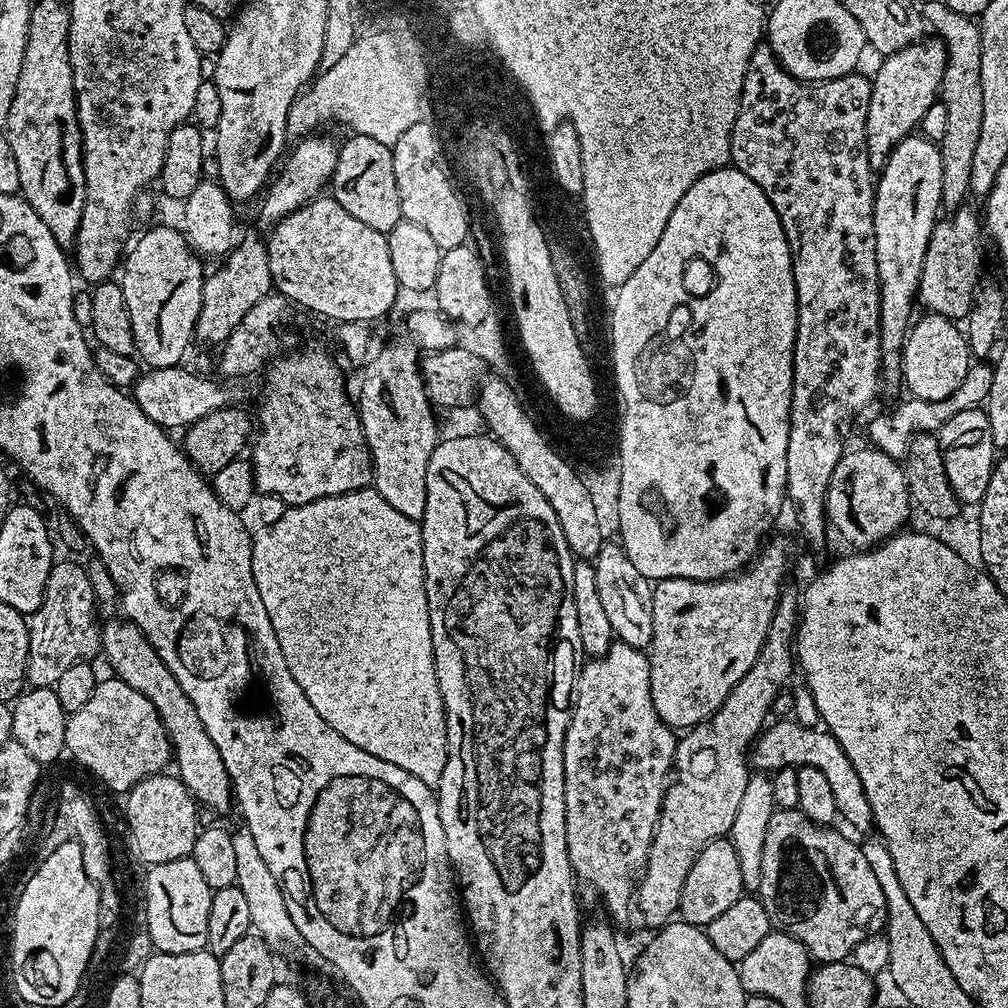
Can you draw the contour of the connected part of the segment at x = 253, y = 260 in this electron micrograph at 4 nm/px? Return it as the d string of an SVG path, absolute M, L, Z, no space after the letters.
M248 236L237 243L232 251L223 257L220 269L216 273L205 275L202 286L202 304L198 310L198 320L194 333L197 341L204 344L223 345L226 338L246 318L250 306L254 306L273 291L270 262L268 261L268 246L263 239Z

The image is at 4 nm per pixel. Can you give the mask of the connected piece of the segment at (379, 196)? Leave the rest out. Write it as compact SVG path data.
M352 134L349 137L348 141L340 144L338 162L334 166L334 174L330 181L330 195L340 203L342 210L354 214L354 218L366 222L366 226L386 234L402 219L402 202L398 202L398 182L394 182L394 158L391 147L369 136Z

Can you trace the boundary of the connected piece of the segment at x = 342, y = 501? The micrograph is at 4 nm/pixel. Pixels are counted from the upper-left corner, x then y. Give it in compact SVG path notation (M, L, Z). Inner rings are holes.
M372 486L350 494L318 498L314 502L289 507L273 524L266 525L260 533L257 531L253 535L252 569L254 586L258 586L258 594L262 594L262 606L266 606L266 614L270 614L270 626L274 626L278 646L282 646L286 666L290 666L290 674L294 674L294 682L302 686L306 698L310 698L310 706L314 706L314 710L318 710L324 721L338 730L346 742L374 754L374 758L402 766L402 770L414 774L430 786L439 785L442 770L448 761L448 727L444 721L444 699L440 696L432 653L432 631L424 593L424 543L420 524L406 518L406 514L398 514L398 510L394 510L394 506L390 506L390 502L386 502L386 498L382 498L382 494L378 494Z

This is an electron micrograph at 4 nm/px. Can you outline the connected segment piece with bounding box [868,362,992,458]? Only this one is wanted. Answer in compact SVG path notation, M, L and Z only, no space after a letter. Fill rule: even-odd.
M988 362L973 363L966 370L966 378L962 378L962 386L958 386L958 390L954 390L954 394L950 394L950 398L942 398L941 400L918 400L908 398L905 404L900 404L897 408L892 408L889 412L884 412L881 416L876 416L868 424L868 436L871 443L887 456L895 456L903 458L908 452L908 447L912 441L912 437L919 432L939 433L942 426L946 426L946 422L950 422L950 418L954 418L954 414L962 414L962 410L974 410L981 407L987 401L990 394L990 378L992 377L992 364Z

